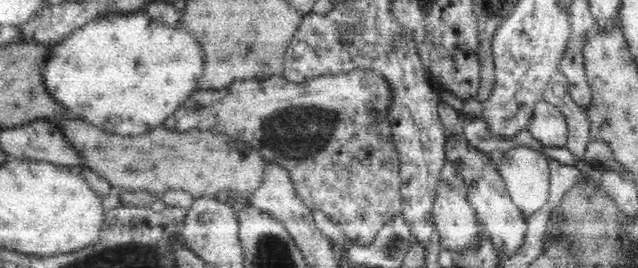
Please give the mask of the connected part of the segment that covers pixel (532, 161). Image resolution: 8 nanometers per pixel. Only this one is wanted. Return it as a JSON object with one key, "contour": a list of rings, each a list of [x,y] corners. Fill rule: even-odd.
{"contour":[[[517,146],[504,153],[504,158],[501,164],[497,165],[497,168],[503,176],[509,196],[526,220],[549,201],[550,167],[548,157],[545,154],[527,146]]]}

